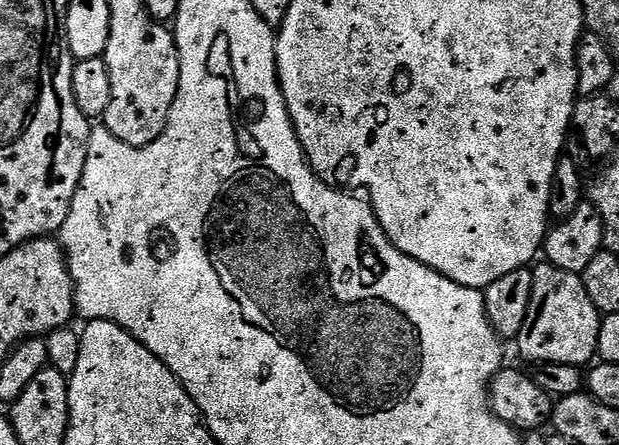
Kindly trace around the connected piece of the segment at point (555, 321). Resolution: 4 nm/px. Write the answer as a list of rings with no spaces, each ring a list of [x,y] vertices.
[[[547,261],[540,262],[535,264],[532,272],[534,293],[526,325],[522,325],[522,333],[518,336],[520,351],[532,365],[561,363],[583,368],[597,358],[602,313],[594,305],[594,301],[590,301],[590,293],[586,293],[580,275],[558,269]]]

